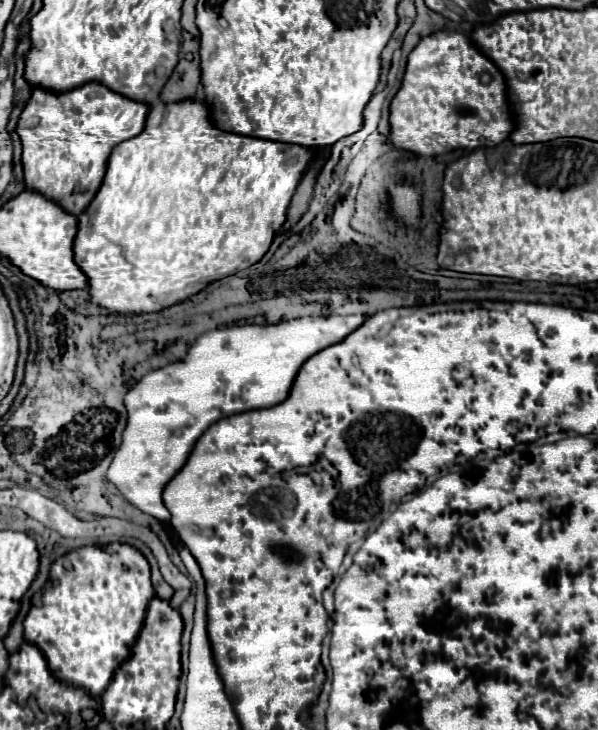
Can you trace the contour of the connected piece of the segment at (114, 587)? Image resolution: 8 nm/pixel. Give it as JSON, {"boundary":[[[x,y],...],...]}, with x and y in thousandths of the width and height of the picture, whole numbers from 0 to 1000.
{"boundary":[[[217,745],[137,748],[127,756],[100,762],[87,778],[77,803],[67,808],[67,833],[54,833],[40,847],[40,877],[60,882],[80,904],[80,918],[104,934],[140,942],[154,953],[167,953],[184,937],[191,918],[217,899],[217,888],[237,860],[244,833],[258,819],[251,797],[251,775],[234,753]]]}

